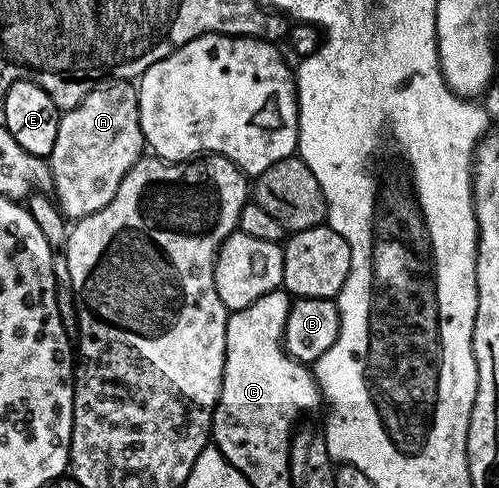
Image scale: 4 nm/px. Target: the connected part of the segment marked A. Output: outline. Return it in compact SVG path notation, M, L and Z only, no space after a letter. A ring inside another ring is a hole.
M115 81L107 83L101 87L97 87L96 89L92 89L92 93L88 93L88 97L84 97L84 101L80 101L80 105L76 105L71 111L61 112L58 120L58 128L56 129L56 145L52 145L52 153L48 157L48 162L50 165L50 176L54 182L52 195L67 220L77 221L84 217L88 217L92 213L96 213L100 209L104 209L104 205L108 205L108 201L112 201L112 197L116 197L116 189L120 189L120 181L124 181L124 177L128 173L128 169L132 169L132 165L136 165L136 161L143 158L145 147L146 139L143 137L142 130L140 129L138 88L133 82Z

